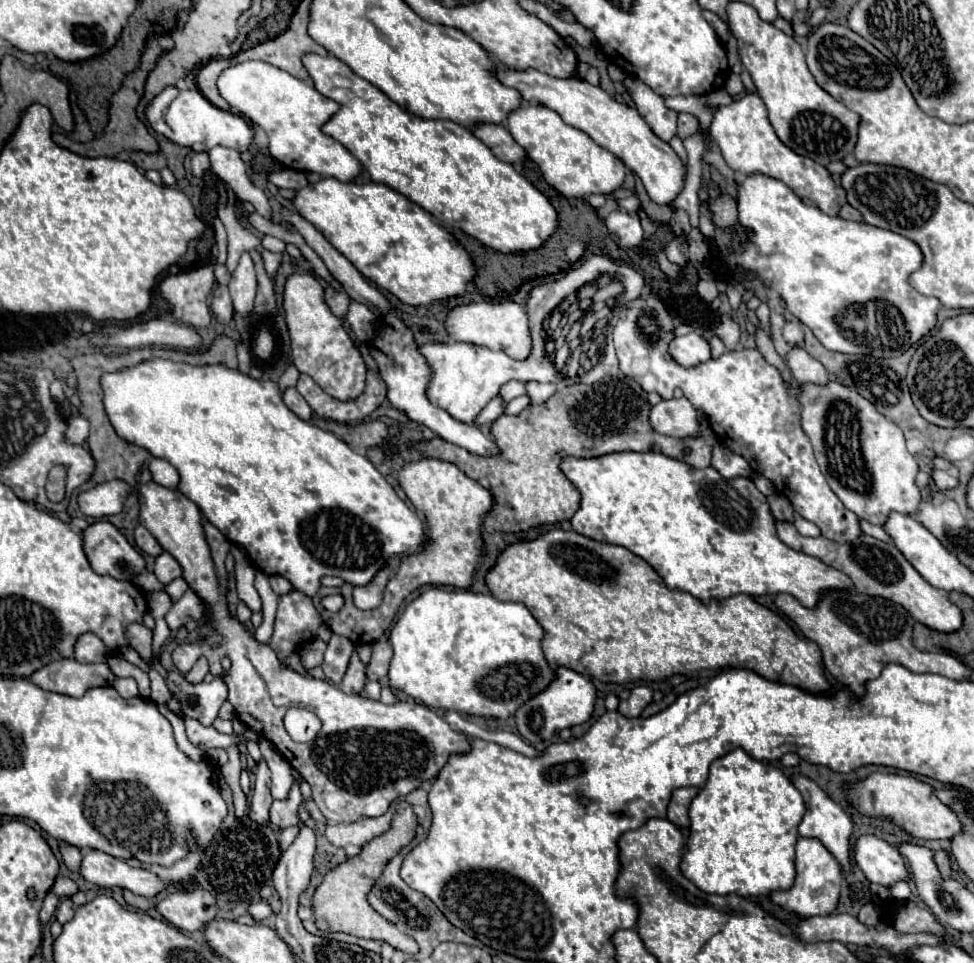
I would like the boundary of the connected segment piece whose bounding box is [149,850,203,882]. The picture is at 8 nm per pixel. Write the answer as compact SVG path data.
M193 850L193 852L189 854L189 858L179 860L179 862L175 862L175 864L169 866L169 868L163 868L163 866L149 866L149 870L151 870L153 874L157 874L157 878L163 880L163 882L185 880L185 878L189 878L189 876L193 876L193 874L197 872L197 866L199 866L201 856L203 856L201 850Z

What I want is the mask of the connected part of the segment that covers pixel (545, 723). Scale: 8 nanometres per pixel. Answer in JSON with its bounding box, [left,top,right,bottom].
[515,668,595,744]

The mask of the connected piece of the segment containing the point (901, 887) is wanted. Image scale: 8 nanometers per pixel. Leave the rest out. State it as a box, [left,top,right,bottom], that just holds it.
[889,882,911,902]

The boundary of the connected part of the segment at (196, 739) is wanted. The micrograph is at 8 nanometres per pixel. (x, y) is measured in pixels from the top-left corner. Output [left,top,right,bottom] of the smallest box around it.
[183,718,257,750]

